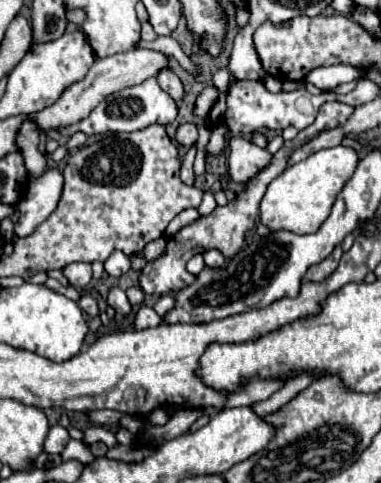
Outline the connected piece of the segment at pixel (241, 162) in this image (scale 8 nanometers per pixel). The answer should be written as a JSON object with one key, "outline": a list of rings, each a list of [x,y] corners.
{"outline":[[[229,138],[229,176],[237,184],[247,184],[251,176],[267,168],[273,154],[245,138]]]}

